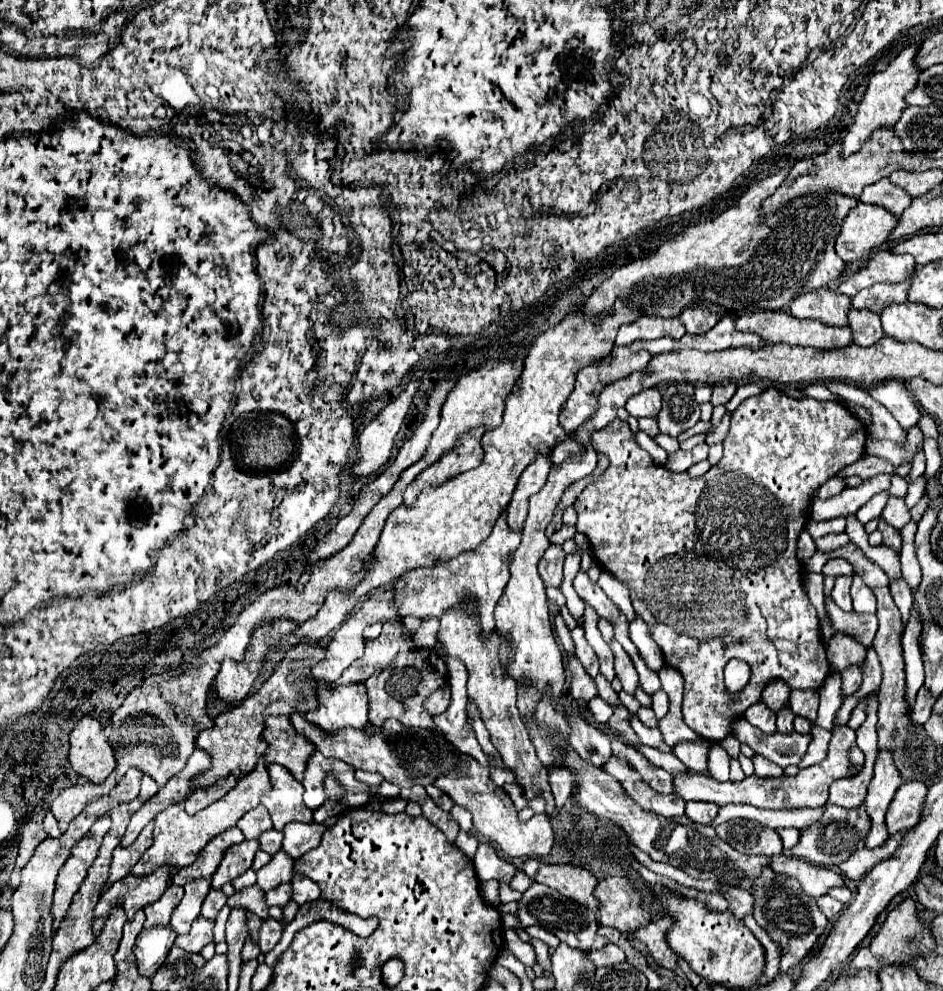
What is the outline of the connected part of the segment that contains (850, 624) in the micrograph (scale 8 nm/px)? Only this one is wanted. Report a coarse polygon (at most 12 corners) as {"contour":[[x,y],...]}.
{"contour":[[831,597],[825,609],[835,631],[845,631],[871,647],[877,633],[875,615],[845,613]]}

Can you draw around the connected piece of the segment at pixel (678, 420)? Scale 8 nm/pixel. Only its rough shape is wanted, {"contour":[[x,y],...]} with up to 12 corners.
{"contour":[[671,383],[657,415],[671,437],[699,421],[691,383]]}

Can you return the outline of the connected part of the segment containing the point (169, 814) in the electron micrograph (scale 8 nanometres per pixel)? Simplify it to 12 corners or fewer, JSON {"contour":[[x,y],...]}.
{"contour":[[261,757],[225,797],[195,815],[181,803],[155,817],[135,875],[191,865],[273,789]]}

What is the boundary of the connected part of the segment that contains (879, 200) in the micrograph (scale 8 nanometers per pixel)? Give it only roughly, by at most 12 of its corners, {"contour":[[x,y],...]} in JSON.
{"contour":[[887,177],[865,187],[865,203],[883,207],[895,217],[911,203]]}

